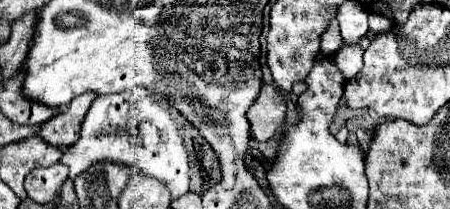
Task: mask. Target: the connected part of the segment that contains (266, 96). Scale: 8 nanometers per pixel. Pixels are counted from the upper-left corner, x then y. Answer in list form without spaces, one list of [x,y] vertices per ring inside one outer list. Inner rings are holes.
[[[263,85],[259,99],[249,109],[249,123],[251,123],[251,135],[265,143],[269,141],[277,129],[285,123],[287,107],[281,97],[281,93],[273,85]]]

